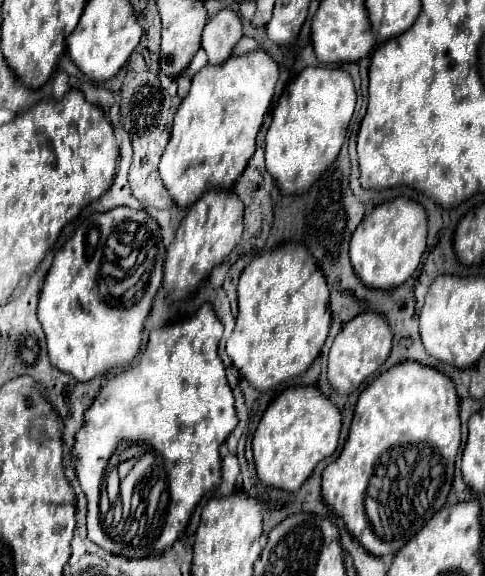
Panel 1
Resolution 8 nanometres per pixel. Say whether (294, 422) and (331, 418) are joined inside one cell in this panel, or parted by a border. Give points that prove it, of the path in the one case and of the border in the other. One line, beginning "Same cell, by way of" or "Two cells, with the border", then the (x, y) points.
Same cell, by way of (306, 430)

